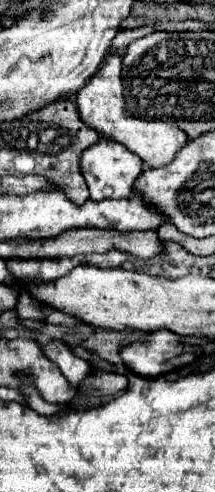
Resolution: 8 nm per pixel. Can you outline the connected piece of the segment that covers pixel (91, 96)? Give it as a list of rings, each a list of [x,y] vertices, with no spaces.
[[[109,54],[105,64],[97,70],[97,76],[93,76],[93,80],[89,80],[89,84],[85,84],[85,88],[81,88],[81,92],[75,94],[77,100],[77,108],[81,114],[81,120],[103,132],[107,138],[127,146],[131,152],[135,152],[147,166],[157,168],[157,166],[165,166],[169,164],[175,154],[189,142],[187,136],[171,122],[161,122],[161,120],[139,120],[133,118],[125,112],[125,100],[123,100],[123,86],[121,86],[121,62],[123,58],[119,54]]]

